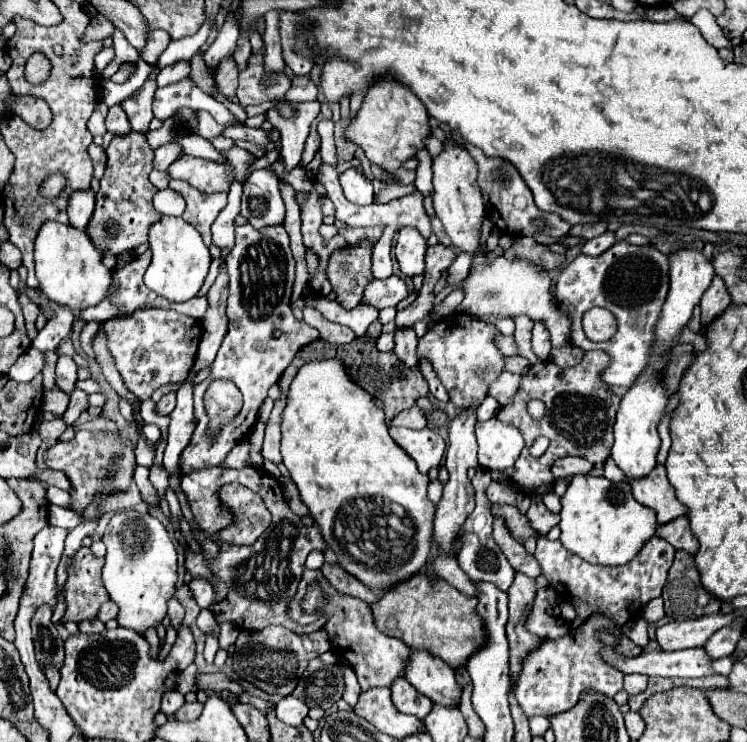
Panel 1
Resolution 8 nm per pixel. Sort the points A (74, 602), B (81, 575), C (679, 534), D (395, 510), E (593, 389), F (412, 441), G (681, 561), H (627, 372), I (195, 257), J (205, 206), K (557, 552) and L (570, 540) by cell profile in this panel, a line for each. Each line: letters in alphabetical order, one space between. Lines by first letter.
A B
C
D
E
F
G
H
I
J
K
L

